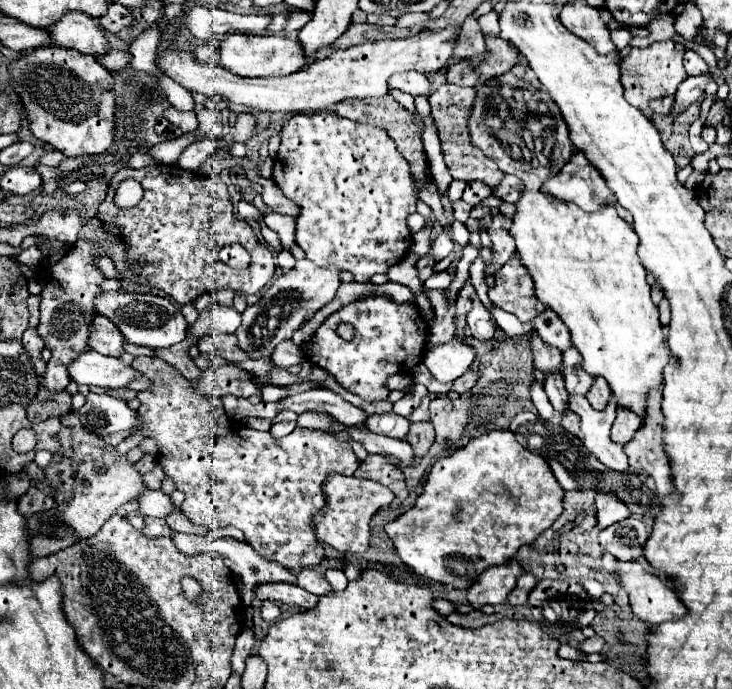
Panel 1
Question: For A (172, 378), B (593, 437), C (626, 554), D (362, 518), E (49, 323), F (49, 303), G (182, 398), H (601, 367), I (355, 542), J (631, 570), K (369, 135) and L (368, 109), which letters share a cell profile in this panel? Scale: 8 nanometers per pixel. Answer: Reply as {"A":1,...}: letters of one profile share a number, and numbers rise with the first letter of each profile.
{"A":1,"B":2,"C":3,"D":4,"E":5,"F":5,"G":1,"H":6,"I":4,"J":7,"K":8,"L":9}

